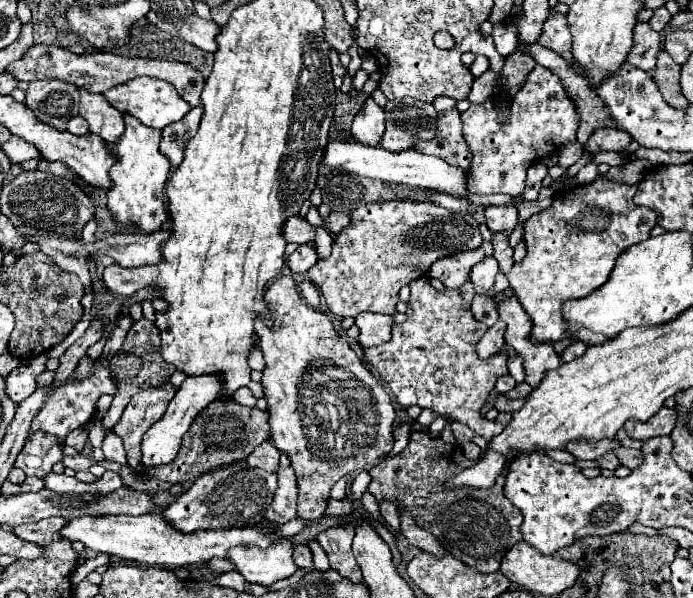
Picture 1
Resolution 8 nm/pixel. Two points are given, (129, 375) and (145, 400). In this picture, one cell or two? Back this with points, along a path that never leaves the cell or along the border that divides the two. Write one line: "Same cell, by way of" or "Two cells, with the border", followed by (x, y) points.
Two cells, with the border (113, 430), (133, 395), (149, 387), (160, 386), (162, 382), (169, 380)

